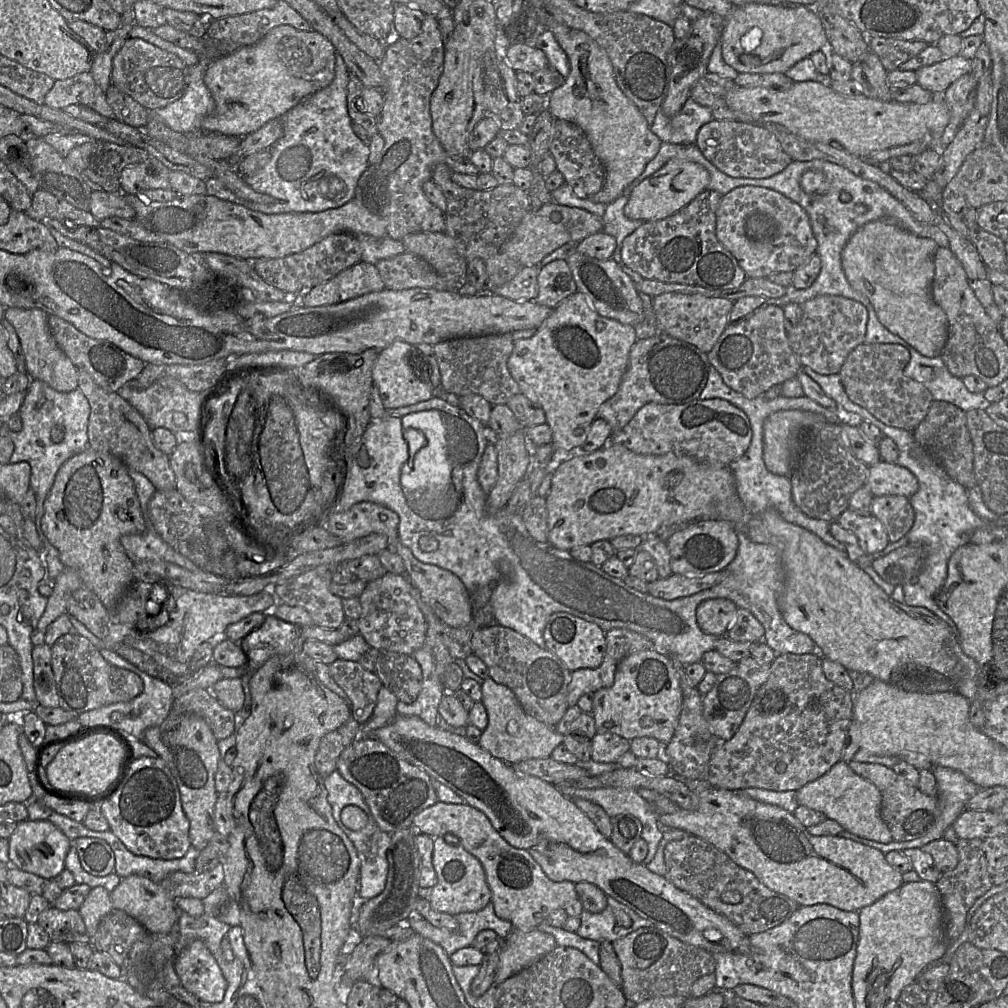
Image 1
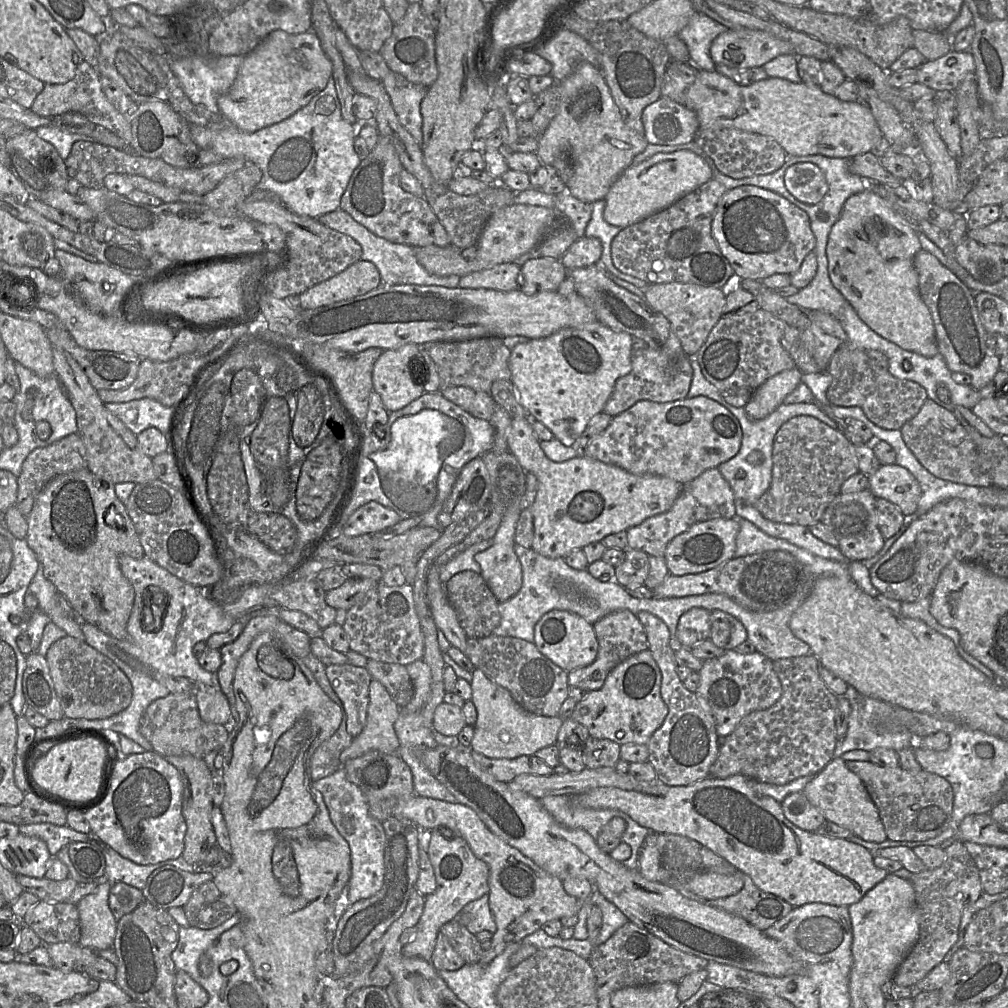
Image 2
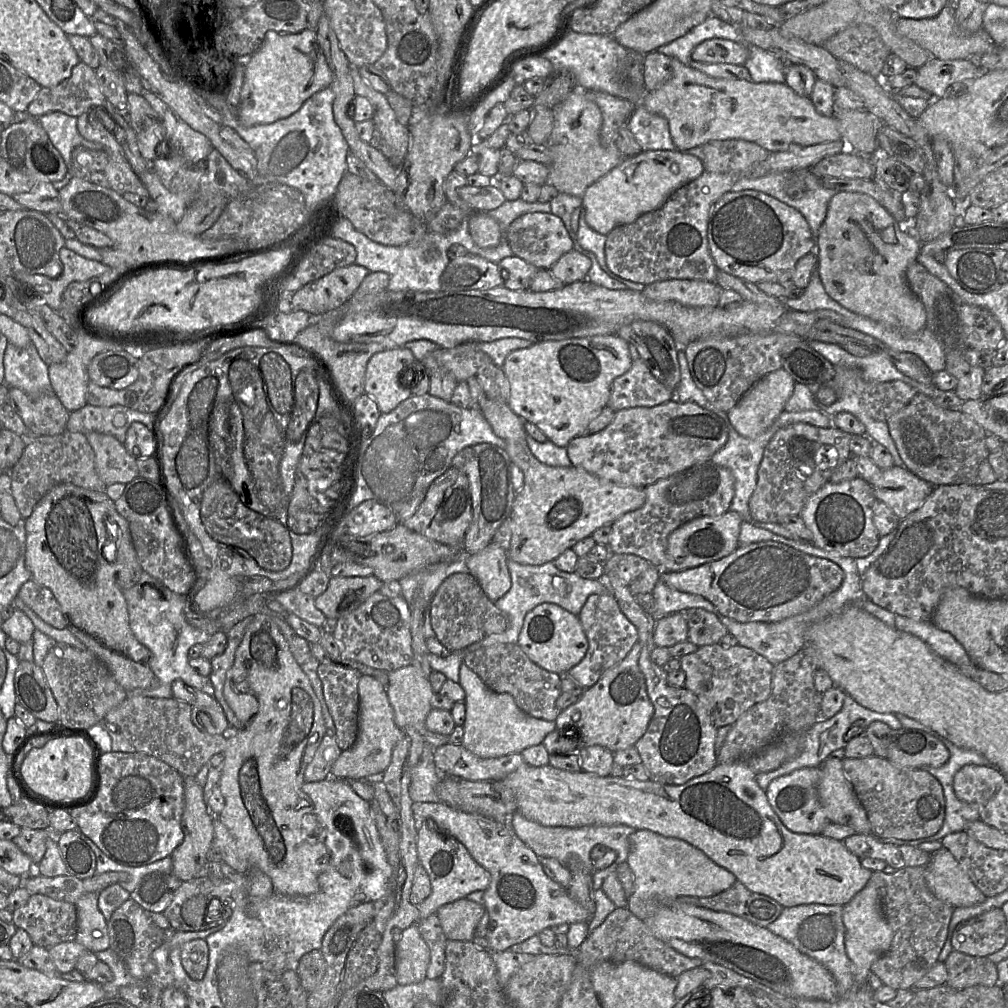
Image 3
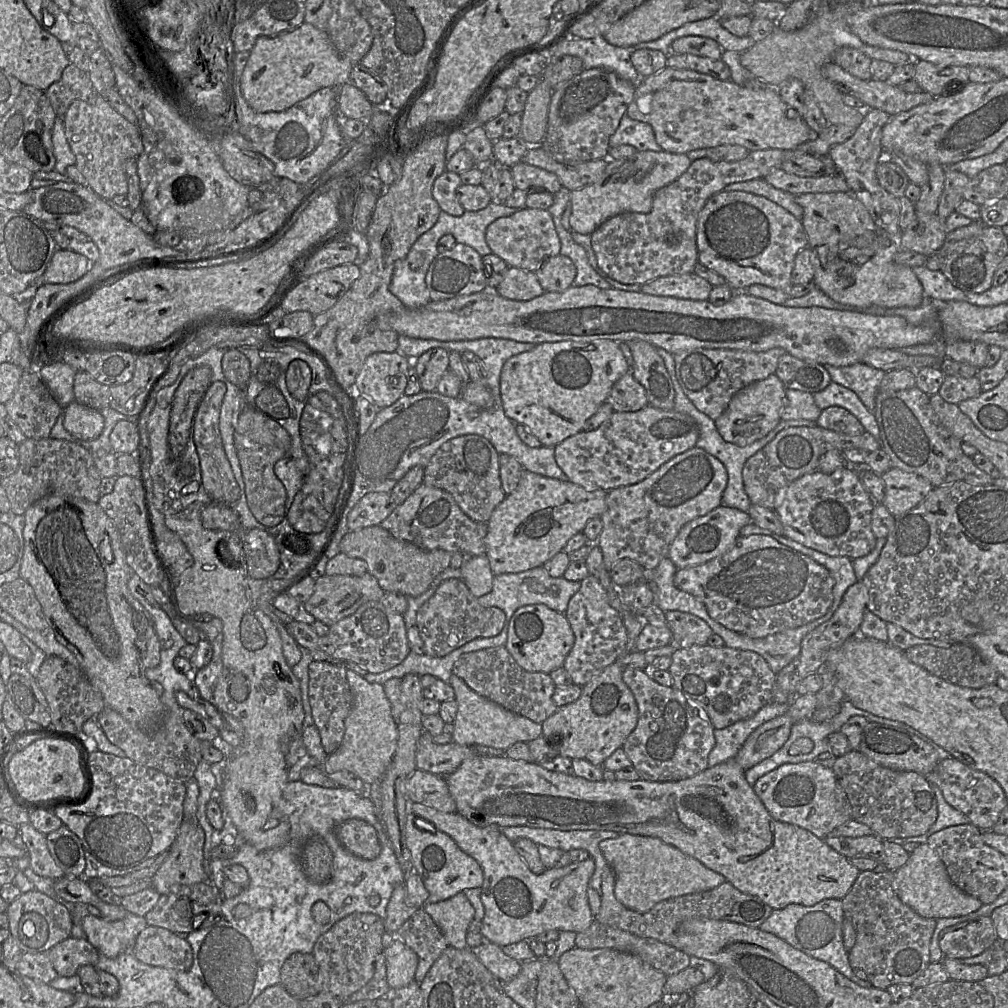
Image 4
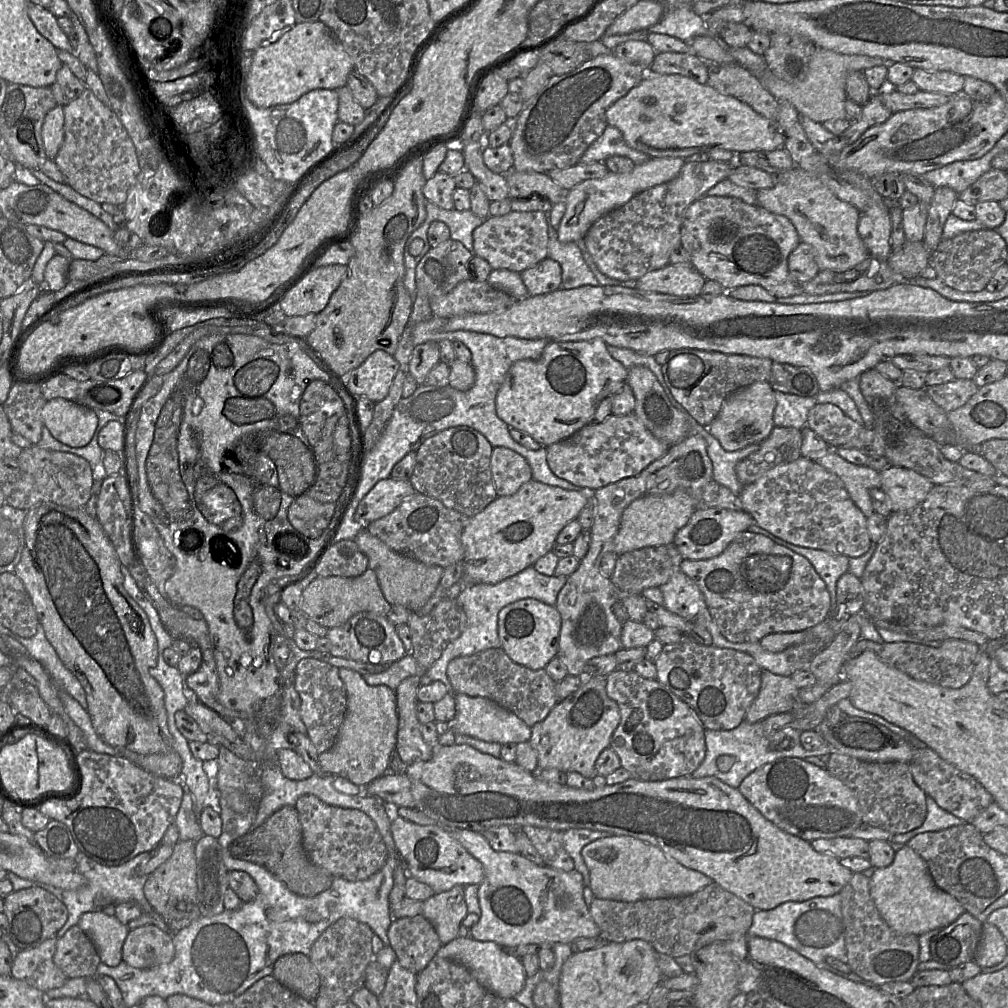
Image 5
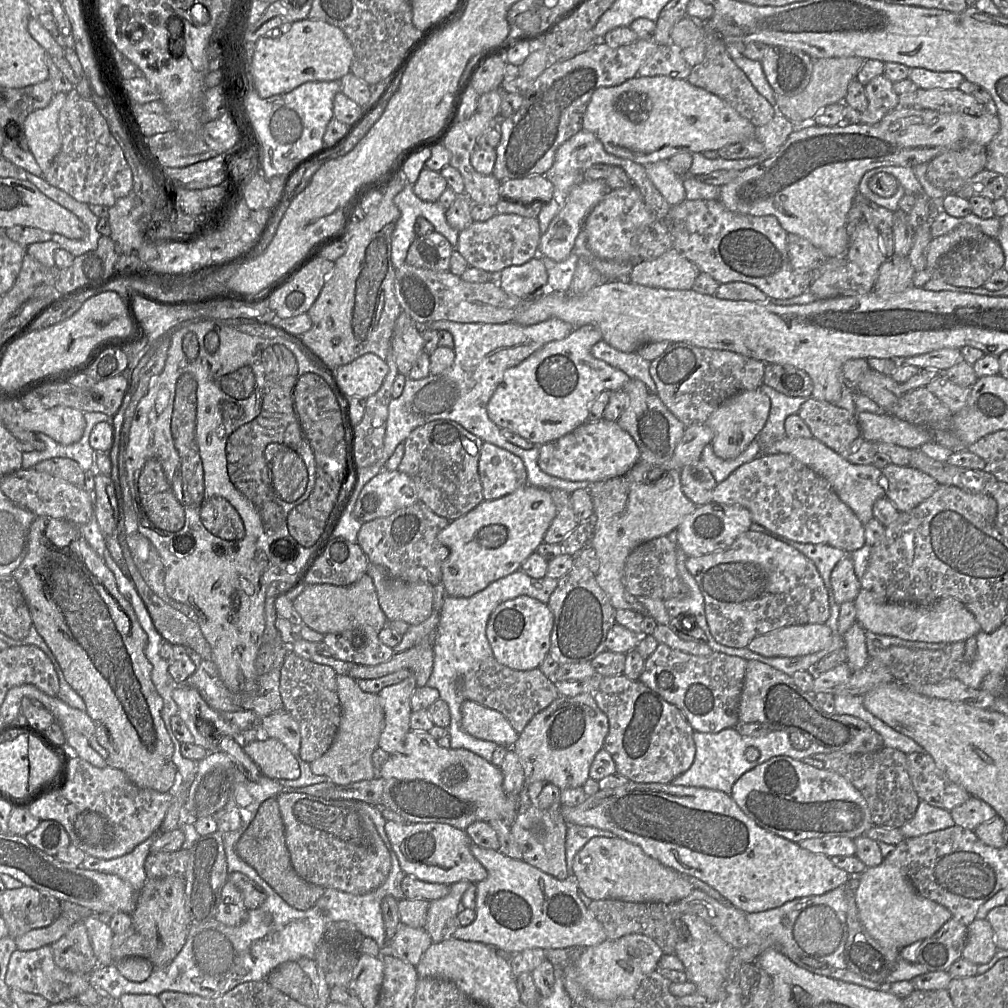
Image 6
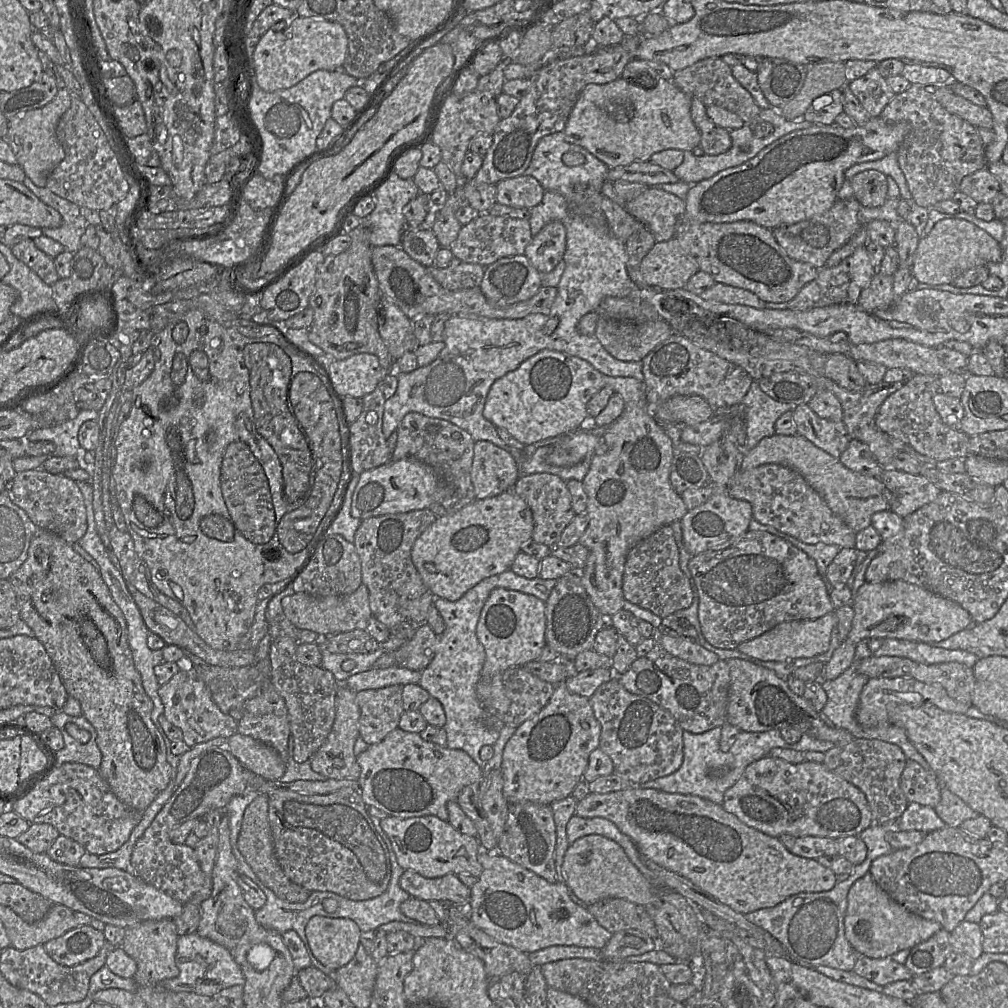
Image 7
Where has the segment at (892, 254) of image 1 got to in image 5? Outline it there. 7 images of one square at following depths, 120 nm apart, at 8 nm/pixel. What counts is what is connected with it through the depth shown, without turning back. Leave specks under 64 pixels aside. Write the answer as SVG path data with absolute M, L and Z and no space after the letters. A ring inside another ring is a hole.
M795 165L776 175L773 187L758 190L756 198L756 205L791 221L801 241L814 249L819 271L845 272L870 257L858 233L861 212L835 196L817 175Z

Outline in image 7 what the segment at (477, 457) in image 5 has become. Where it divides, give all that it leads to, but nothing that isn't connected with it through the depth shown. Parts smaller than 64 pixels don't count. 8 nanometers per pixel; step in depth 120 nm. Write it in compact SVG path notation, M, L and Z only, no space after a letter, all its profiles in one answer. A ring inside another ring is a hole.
M410 412L402 419L396 433L397 443L392 459L412 458L424 463L437 474L446 488L446 498L428 508L438 518L451 515L476 500L470 475L475 441L467 431L446 420Z

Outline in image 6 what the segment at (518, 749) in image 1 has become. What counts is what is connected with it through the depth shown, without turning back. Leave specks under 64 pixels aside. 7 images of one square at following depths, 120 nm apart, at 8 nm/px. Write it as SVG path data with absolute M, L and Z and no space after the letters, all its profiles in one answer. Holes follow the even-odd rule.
M472 700L461 705L462 728L471 736L512 748L519 738L509 721L500 712Z

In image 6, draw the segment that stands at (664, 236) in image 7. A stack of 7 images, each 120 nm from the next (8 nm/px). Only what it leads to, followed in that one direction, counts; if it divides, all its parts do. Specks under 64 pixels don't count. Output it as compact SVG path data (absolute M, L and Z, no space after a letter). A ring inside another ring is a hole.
M667 160L644 166L648 178L671 207L686 199L683 176L677 175L670 168Z

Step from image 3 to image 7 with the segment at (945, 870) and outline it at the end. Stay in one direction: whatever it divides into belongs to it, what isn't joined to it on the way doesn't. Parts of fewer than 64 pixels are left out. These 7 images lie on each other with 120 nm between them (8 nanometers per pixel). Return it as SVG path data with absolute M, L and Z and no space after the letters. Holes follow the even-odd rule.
M869 871L852 885L848 892L847 901L847 911L844 918L845 936L857 952L869 958L885 958L898 951L911 949L915 945L932 937L942 928L940 923L914 914L893 900L889 894L876 883Z

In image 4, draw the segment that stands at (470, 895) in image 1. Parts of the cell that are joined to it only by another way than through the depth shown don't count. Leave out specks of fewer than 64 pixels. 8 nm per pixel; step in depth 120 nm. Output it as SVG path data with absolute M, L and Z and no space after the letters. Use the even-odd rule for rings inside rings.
M411 812L407 816L405 841L411 854L414 871L421 876L429 892L426 903L436 903L467 889L482 887L484 873L479 863L463 852L450 836ZM395 936L395 941L382 952L386 958L387 981L392 989L405 987L415 981L415 973L418 967L418 956L411 948L405 945L401 939L396 939Z

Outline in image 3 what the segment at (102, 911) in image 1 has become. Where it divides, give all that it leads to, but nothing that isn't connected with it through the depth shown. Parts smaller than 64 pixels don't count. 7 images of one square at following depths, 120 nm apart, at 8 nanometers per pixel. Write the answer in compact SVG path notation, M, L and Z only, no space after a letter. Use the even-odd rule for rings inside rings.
M85 893L74 903L77 912L75 940L95 953L110 947L107 920L98 907L99 893Z

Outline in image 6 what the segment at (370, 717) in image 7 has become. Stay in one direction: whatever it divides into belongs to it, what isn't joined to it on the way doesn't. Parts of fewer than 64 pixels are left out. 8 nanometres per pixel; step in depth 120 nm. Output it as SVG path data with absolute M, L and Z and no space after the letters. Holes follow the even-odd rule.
M411 674L378 693L385 714L385 727L378 748L390 755L403 752L406 736L411 731L411 697L417 687L416 679Z

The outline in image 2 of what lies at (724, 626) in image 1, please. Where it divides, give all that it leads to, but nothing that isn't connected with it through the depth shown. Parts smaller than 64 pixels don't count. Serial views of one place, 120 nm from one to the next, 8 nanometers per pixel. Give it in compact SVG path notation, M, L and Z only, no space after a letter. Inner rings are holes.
M695 607L686 611L679 618L676 638L681 647L691 648L708 640L711 633L710 611Z

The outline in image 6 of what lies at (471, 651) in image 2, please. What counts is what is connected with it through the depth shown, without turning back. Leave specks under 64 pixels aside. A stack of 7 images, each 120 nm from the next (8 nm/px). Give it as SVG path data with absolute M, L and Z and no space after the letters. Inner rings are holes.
M494 657L484 661L477 670L471 670L461 677L461 694L465 700L500 712L519 734L537 713L560 696L556 685L538 668L519 671L500 664Z

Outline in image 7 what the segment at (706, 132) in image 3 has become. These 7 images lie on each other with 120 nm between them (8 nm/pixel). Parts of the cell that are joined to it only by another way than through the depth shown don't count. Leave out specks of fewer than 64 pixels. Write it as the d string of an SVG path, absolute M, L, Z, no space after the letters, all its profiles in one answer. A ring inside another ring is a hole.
M619 78L608 84L589 84L585 86L585 88L581 91L576 104L574 105L563 130L566 141L585 148L599 160L605 163L609 169L614 169L620 166L628 166L635 162L649 161L653 154L664 150L676 149L681 151L692 151L698 147L700 143L700 132L695 126L691 117L692 98L684 93L672 80L667 80L664 78L658 80L651 78L649 80L651 81L651 88L643 87L638 81L634 82L623 78Z

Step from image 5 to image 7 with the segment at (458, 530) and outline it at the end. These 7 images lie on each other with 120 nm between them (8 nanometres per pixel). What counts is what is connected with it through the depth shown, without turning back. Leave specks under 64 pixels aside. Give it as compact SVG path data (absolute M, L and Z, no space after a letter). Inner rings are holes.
M428 508L406 513L385 514L362 520L356 531L354 545L362 568L362 584L369 591L372 615L389 629L406 622L401 607L423 596L428 590L413 564L411 551L417 538L437 520Z

